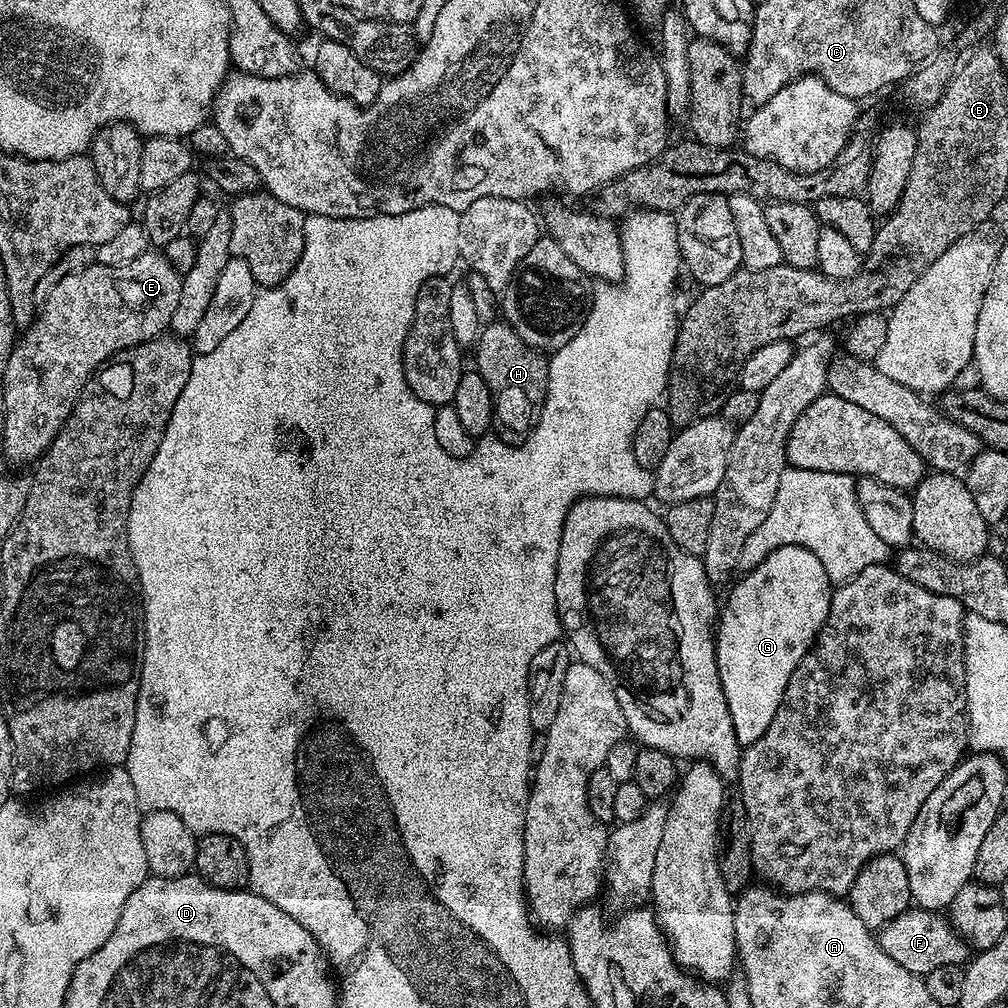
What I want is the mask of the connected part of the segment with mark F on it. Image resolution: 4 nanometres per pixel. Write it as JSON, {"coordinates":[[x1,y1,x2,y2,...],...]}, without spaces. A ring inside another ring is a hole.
{"coordinates":[[909,907,907,912,898,914,898,918,879,929,878,939,882,950,886,950,886,954,898,962,898,966,921,978,938,970,938,966,963,965,970,956,968,944,956,933,949,917,940,912,930,912,927,908]]}

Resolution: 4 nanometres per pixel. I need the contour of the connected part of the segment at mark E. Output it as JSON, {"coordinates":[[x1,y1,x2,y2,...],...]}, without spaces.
{"coordinates":[[156,250,143,252,134,258,134,262,126,262,126,266,106,266,93,262,89,268,66,274,66,278,57,282,54,290,50,290,48,297,39,305,32,325,23,329,21,336,24,337,13,343,12,353,6,362,6,374,2,378,4,456,10,463,32,466,39,461,63,430,86,382,96,369,107,364,111,356,169,331,178,310,181,283,180,273]]}

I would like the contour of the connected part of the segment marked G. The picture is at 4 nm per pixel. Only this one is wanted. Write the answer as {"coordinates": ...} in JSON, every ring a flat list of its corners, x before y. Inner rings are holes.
{"coordinates":[[782,546,774,550,758,567,743,573,744,577,732,588,728,601,723,601,718,623,714,628,718,678,722,678,722,690,726,694,726,706,730,706,730,722,734,722,734,734,741,746,758,742,762,734,774,722,782,694,802,658,816,641,830,614,830,602,834,585,826,574,822,562,802,546]]}

